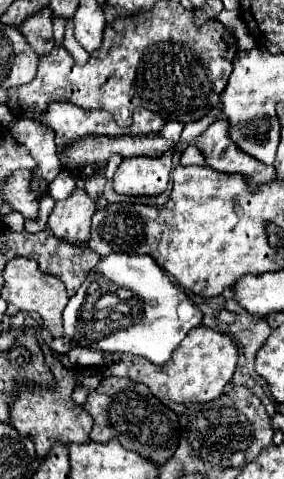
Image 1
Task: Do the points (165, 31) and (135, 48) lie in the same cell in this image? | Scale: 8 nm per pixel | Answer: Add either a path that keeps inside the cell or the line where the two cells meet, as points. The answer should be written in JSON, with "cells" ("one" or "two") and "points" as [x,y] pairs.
{"cells":"one","points":[[150,38]]}

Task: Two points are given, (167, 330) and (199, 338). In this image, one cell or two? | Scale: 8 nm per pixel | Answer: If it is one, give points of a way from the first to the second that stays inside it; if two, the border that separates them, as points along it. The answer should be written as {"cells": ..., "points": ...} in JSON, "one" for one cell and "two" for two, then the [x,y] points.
{"cells":"two","points":[[136,355],[145,357],[154,365],[164,365],[164,363],[169,361],[172,353],[178,348],[184,337],[192,329],[200,328],[204,325]]}

